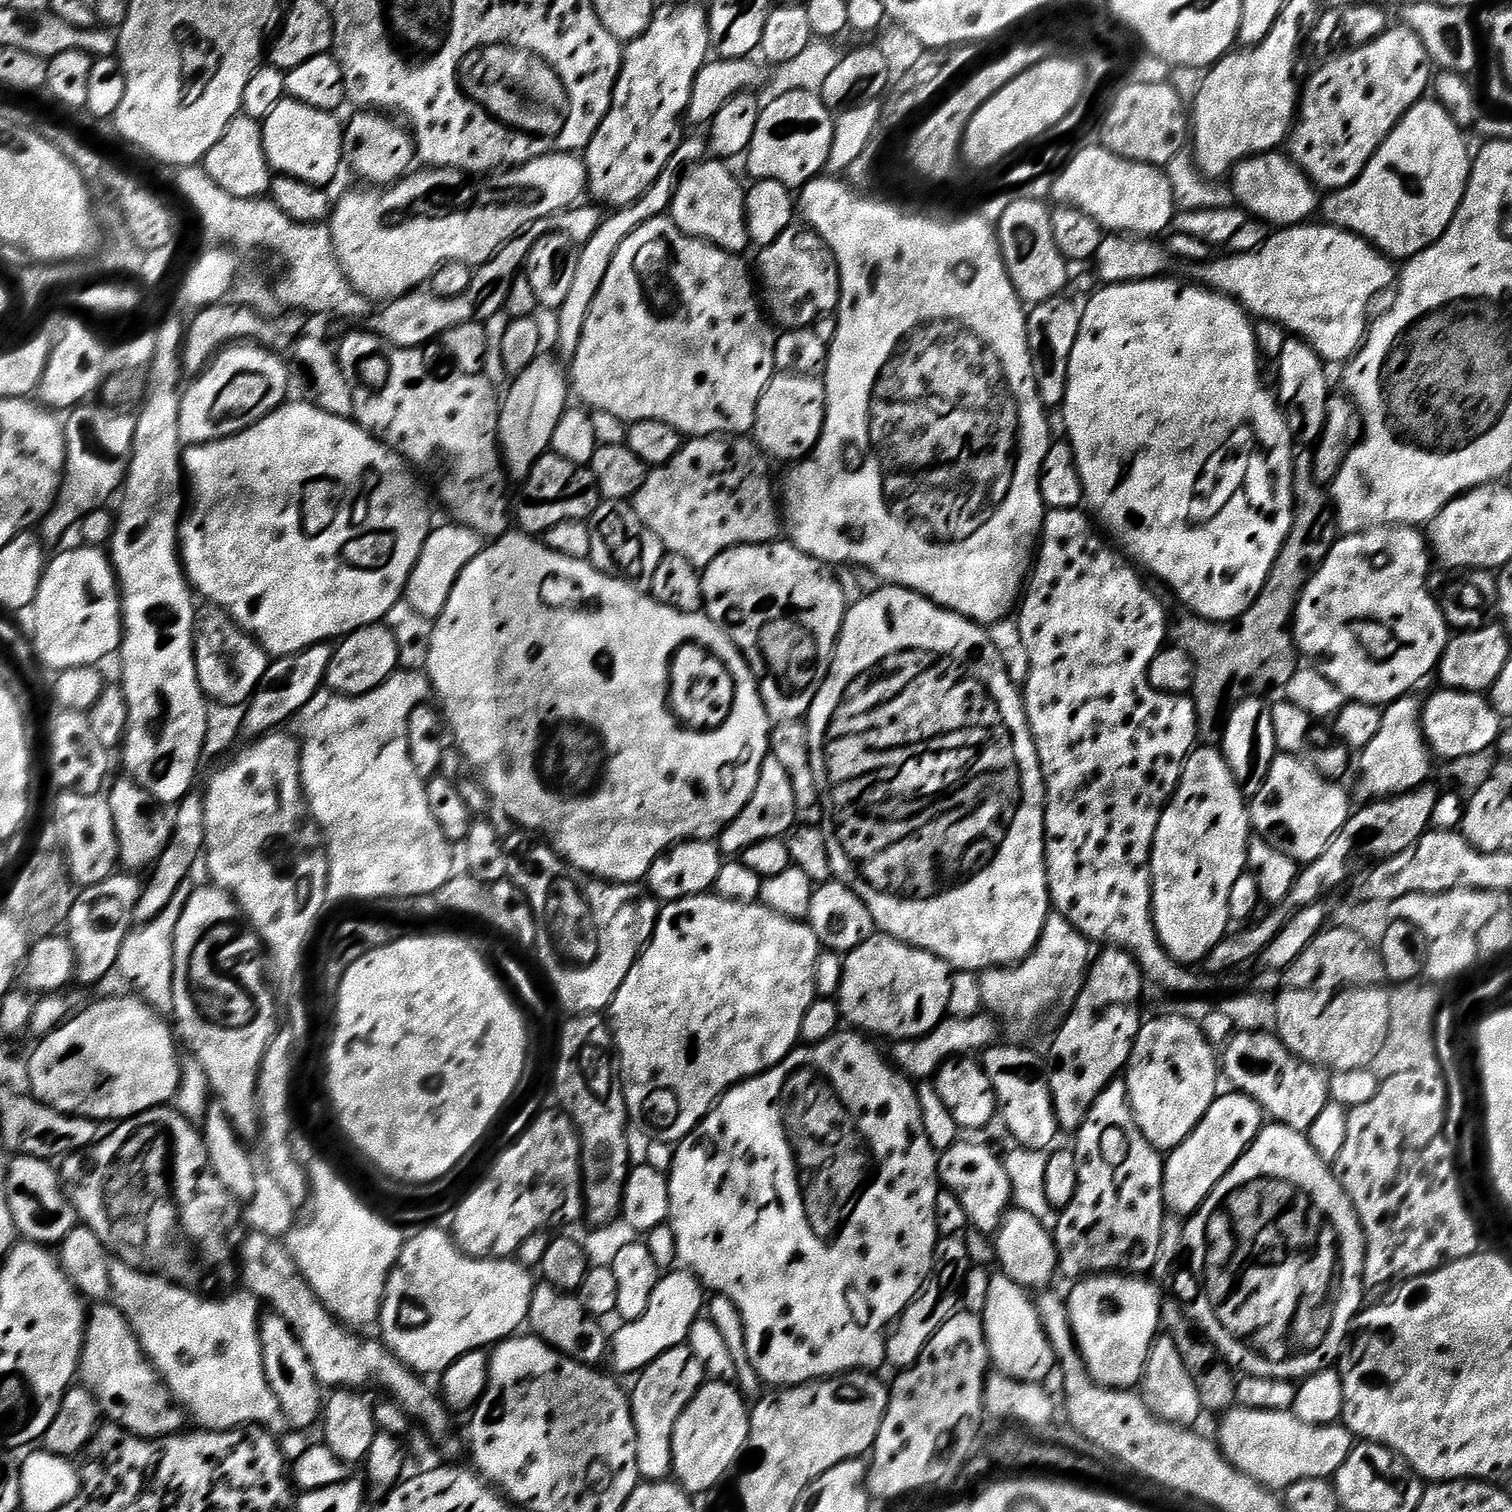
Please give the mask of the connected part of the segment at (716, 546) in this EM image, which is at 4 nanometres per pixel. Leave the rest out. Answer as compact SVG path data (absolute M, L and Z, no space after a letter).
M698 436L689 439L687 443L680 447L678 454L674 454L674 458L670 458L670 462L653 467L649 471L646 482L642 482L642 490L638 490L638 494L632 497L630 503L632 509L638 514L638 518L642 518L642 522L654 534L658 534L658 538L662 542L662 546L668 552L674 554L682 554L682 558L686 558L686 562L690 562L695 568L703 569L710 562L714 562L714 558L718 558L718 554L722 554L731 548L738 546L746 546L747 544L770 544L777 539L776 536L782 532L782 508L778 503L778 492L772 489L772 476L768 473L768 464L770 460L765 453L760 451L760 445L752 438L725 438L723 436Z

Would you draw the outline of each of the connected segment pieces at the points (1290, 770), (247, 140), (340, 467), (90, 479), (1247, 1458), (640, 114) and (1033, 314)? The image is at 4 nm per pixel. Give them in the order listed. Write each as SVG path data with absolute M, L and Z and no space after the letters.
M1276 755L1256 796L1250 800L1250 823L1255 835L1282 850L1297 865L1314 862L1348 821L1348 792L1343 783L1328 780L1299 755Z
M241 114L233 118L230 126L226 126L226 134L222 134L222 138L218 138L214 146L210 146L202 167L219 188L226 190L226 194L234 194L234 198L246 200L259 200L269 195L274 173L268 166L262 142L263 133L261 121Z
M312 402L292 403L281 404L270 415L263 416L254 426L238 434L209 444L193 444L182 452L182 468L190 485L190 507L180 521L180 558L184 561L184 574L209 605L221 608L272 658L293 656L315 644L332 642L359 628L381 623L387 611L404 596L414 562L418 562L418 554L422 554L422 546L434 527L428 496L420 492L420 484L411 472L409 461L371 436L355 419L326 414L326 410Z
M96 402L77 404L64 420L66 462L60 495L38 525L38 535L48 546L58 543L72 527L73 531L91 512L105 507L107 500L121 491L132 461L137 417L120 406L92 403Z
M1233 1406L1219 1420L1218 1447L1224 1459L1269 1490L1286 1490L1306 1478L1335 1477L1354 1447L1353 1434L1343 1423L1311 1425L1302 1422L1291 1410L1275 1412Z
M661 3L652 13L650 26L638 38L627 41L620 76L616 79L612 105L594 138L590 141L582 159L588 167L587 191L597 205L615 210L633 204L662 174L666 162L678 150L682 139L680 120L685 119L690 106L690 94L694 90L694 78L710 59L712 36L708 32L708 8L700 4Z
M1064 294L1055 296L1035 305L1028 312L1028 345L1037 363L1036 381L1040 387L1040 397L1048 410L1059 409L1063 405L1068 385L1070 354L1074 350L1074 342L1080 329L1081 305L1076 305L1066 297Z

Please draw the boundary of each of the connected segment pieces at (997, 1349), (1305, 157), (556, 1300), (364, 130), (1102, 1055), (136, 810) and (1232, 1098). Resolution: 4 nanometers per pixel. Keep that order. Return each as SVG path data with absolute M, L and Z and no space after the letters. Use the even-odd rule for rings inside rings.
M996 1274L988 1284L988 1297L984 1300L984 1333L988 1355L995 1371L1012 1380L1040 1384L1057 1367L1056 1351L1046 1338L1046 1330L1036 1313L1033 1297L1015 1284L1009 1276Z
M1390 26L1378 38L1374 38L1374 42L1370 42L1361 48L1350 48L1347 52L1339 53L1331 58L1325 59L1324 64L1312 77L1308 80L1308 85L1303 85L1302 95L1298 100L1298 115L1296 123L1293 124L1290 133L1290 145L1292 144L1291 159L1295 160L1296 165L1308 175L1309 180L1320 190L1339 190L1350 186L1362 174L1362 170L1366 170L1366 166L1370 162L1370 158L1374 158L1374 154L1382 146L1382 142L1392 133L1394 126L1398 126L1400 119L1419 102L1425 99L1427 90L1434 80L1434 65L1428 59L1426 54L1426 46L1422 46L1422 38L1418 38L1418 34L1414 34L1414 30L1410 30L1406 26Z
M540 1282L533 1287L528 1324L531 1331L545 1340L551 1348L582 1364L596 1366L603 1356L605 1359L609 1355L610 1340L606 1332L604 1336L603 1330L600 1329L601 1321L585 1310L575 1295L562 1292L550 1284Z
M360 110L352 121L343 125L344 129L344 164L352 167L352 172L360 180L365 180L368 186L391 186L398 180L409 175L416 159L414 137L407 127L401 126L395 119L375 110Z
M1111 946L1091 961L1082 987L1075 993L1076 1005L1052 1040L1052 1057L1047 1057L1048 1085L1054 1114L1061 1129L1075 1133L1094 1106L1098 1094L1127 1069L1132 1047L1140 1033L1140 995L1146 989L1144 973L1131 952Z
M130 778L123 779L111 781L112 789L110 784L106 799L110 806L110 814L114 814L114 834L120 851L119 863L123 867L125 864L129 873L136 874L141 871L139 868L151 869L156 859L164 853L172 837L172 822L169 813L164 813L167 811L146 789L138 786Z
M1228 1090L1228 1093L1217 1095L1216 1101L1206 1110L1202 1122L1172 1152L1167 1153L1164 1161L1164 1207L1173 1217L1187 1218L1193 1216L1206 1202L1206 1198L1226 1178L1226 1174L1246 1154L1246 1150L1255 1142L1256 1136L1266 1123L1260 1103L1250 1098L1245 1092Z

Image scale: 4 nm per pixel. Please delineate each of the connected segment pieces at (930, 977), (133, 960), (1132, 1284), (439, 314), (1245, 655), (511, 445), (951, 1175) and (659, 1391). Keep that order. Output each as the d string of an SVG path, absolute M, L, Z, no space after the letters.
M873 934L844 956L842 986L838 993L841 1017L861 1033L889 1036L892 1042L924 1036L949 1015L952 976L953 969L942 958L903 944L893 936Z
M193 877L182 880L177 892L170 898L169 905L152 919L148 924L139 925L129 932L123 940L122 949L119 950L117 973L130 982L141 999L160 1015L171 1015L174 1006L173 974L174 974L174 934L178 926L178 919L182 916L186 902L195 892L198 884Z
M1097 1274L1085 1276L1073 1283L1072 1293L1067 1293L1068 1313L1072 1319L1072 1333L1076 1339L1076 1349L1086 1362L1088 1372L1106 1388L1132 1390L1144 1378L1144 1367L1162 1328L1160 1310L1162 1295L1153 1281L1136 1274Z
M525 230L510 242L503 244L486 263L473 271L472 284L454 298L435 296L430 290L417 290L387 301L384 308L367 317L366 328L373 336L392 348L423 348L439 341L446 330L473 322L488 322L491 316L501 315L504 304L517 276L521 275L524 261L537 237Z
M1297 451L1294 459L1294 498L1296 513L1292 515L1292 529L1276 559L1276 565L1270 570L1263 590L1252 605L1236 620L1204 620L1195 614L1180 610L1177 616L1171 617L1168 634L1171 643L1184 648L1194 658L1194 686L1190 699L1196 706L1196 730L1199 739L1208 746L1220 746L1224 742L1224 726L1228 723L1228 715L1242 700L1260 698L1271 688L1284 690L1298 669L1298 649L1292 639L1292 618L1296 615L1296 607L1300 595L1310 578L1322 566L1322 562L1330 554L1332 545L1338 539L1334 527L1334 512L1330 507L1330 496L1321 484L1312 476L1312 452Z
M547 352L536 356L526 370L513 377L513 384L501 401L499 416L499 444L501 463L507 475L519 481L529 476L530 469L540 456L551 449L554 429L566 411L570 382L563 366Z
M952 1144L938 1156L940 1183L953 1192L966 1210L969 1225L980 1232L995 1234L1004 1215L1013 1203L1010 1177L1004 1169L1004 1160L980 1144Z
M687 1343L680 1344L677 1348L666 1350L666 1354L659 1356L654 1362L650 1362L644 1367L644 1371L635 1377L636 1385L630 1388L630 1399L632 1401L632 1417L634 1418L634 1430L636 1431L636 1445L638 1446L638 1470L640 1471L641 1481L651 1482L653 1480L668 1480L672 1476L672 1439L674 1438L674 1426L678 1422L678 1418L682 1414L682 1410L686 1410L686 1406L690 1406L690 1398L694 1398L694 1394L706 1383L706 1377L702 1370L702 1362L698 1362L698 1358L694 1358L694 1350L690 1350Z

